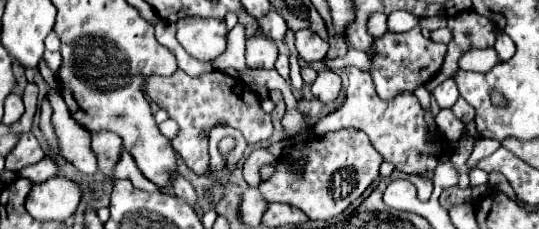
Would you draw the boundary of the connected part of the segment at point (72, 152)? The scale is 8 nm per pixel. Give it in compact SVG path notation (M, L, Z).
M50 89L46 93L46 99L52 103L52 111L54 111L52 123L58 135L60 155L66 161L70 161L76 169L80 169L82 173L94 175L98 171L98 163L90 147L90 133L72 119L64 99L60 97L56 89Z

